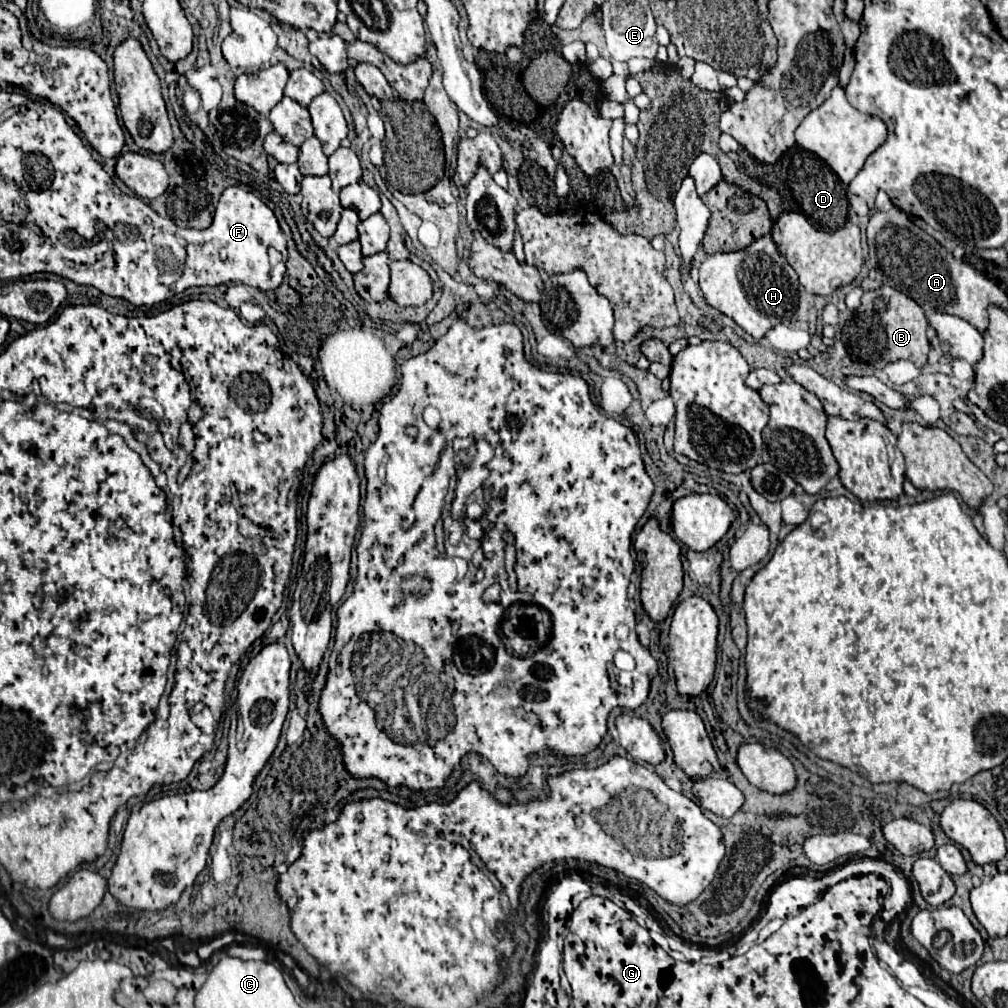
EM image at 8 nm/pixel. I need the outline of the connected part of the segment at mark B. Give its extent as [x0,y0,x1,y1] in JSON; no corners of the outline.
[843,285,931,369]

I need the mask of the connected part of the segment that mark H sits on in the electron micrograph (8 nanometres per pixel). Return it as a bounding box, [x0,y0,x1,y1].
[699,237,799,339]

